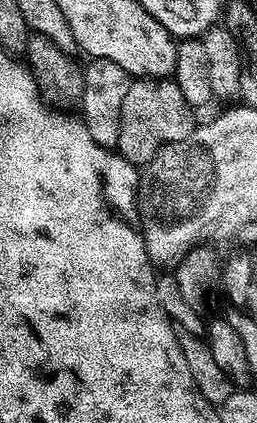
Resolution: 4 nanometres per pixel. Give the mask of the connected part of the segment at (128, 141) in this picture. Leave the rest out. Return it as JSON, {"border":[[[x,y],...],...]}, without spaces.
{"border":[[[145,77],[131,82],[121,113],[121,133],[115,148],[131,165],[143,167],[163,145],[178,143],[196,129],[198,118],[192,114],[192,105],[176,79]]]}

